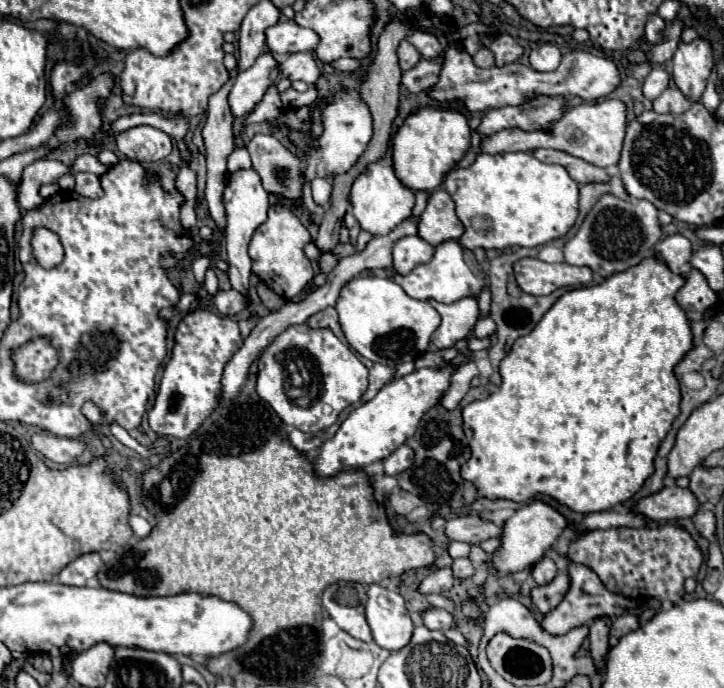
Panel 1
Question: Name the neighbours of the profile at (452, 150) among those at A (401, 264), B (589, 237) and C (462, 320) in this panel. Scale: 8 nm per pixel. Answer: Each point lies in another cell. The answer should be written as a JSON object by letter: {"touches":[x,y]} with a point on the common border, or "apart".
{"A":"apart","B":"apart","C":"apart"}

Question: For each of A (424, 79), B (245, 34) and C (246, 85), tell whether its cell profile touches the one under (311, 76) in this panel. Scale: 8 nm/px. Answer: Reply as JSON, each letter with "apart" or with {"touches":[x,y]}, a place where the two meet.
{"A":"apart","B":"apart","C":{"touches":[278,68]}}

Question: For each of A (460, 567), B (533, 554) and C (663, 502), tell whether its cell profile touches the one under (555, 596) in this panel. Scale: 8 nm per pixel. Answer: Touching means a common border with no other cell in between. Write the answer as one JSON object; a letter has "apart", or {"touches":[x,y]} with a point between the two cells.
{"A":"apart","B":"apart","C":"apart"}

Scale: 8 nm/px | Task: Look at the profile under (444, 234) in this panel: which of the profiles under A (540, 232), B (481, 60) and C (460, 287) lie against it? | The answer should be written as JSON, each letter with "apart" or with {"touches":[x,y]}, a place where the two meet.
{"A":{"touches":[455,210]},"B":"apart","C":{"touches":[445,240]}}

